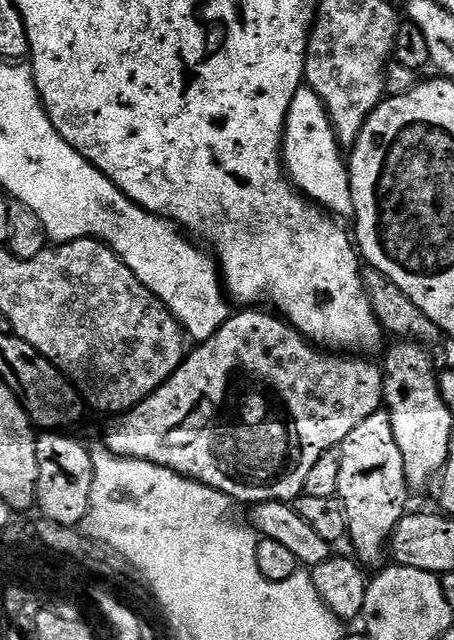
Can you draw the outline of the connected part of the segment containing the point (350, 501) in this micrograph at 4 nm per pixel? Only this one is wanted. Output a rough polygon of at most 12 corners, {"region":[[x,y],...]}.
{"region":[[389,412],[339,448],[336,496],[362,566],[386,564],[411,496]]}

